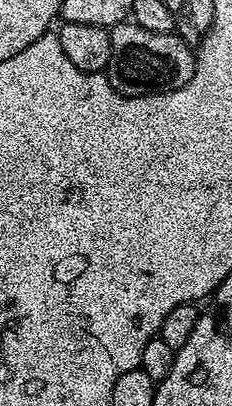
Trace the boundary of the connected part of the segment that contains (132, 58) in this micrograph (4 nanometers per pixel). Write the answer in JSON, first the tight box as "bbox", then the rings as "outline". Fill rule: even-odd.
{"bbox":[105,21,196,95],"outline":[[[133,21],[118,23],[110,33],[111,56],[105,74],[122,95],[154,95],[156,91],[181,89],[193,77],[196,52],[176,33],[149,33]]]}

